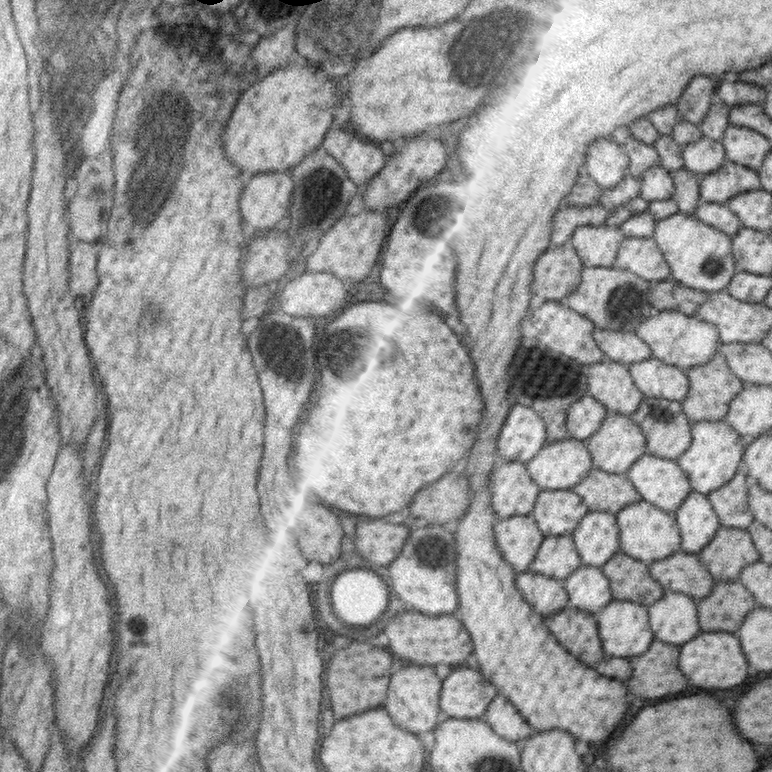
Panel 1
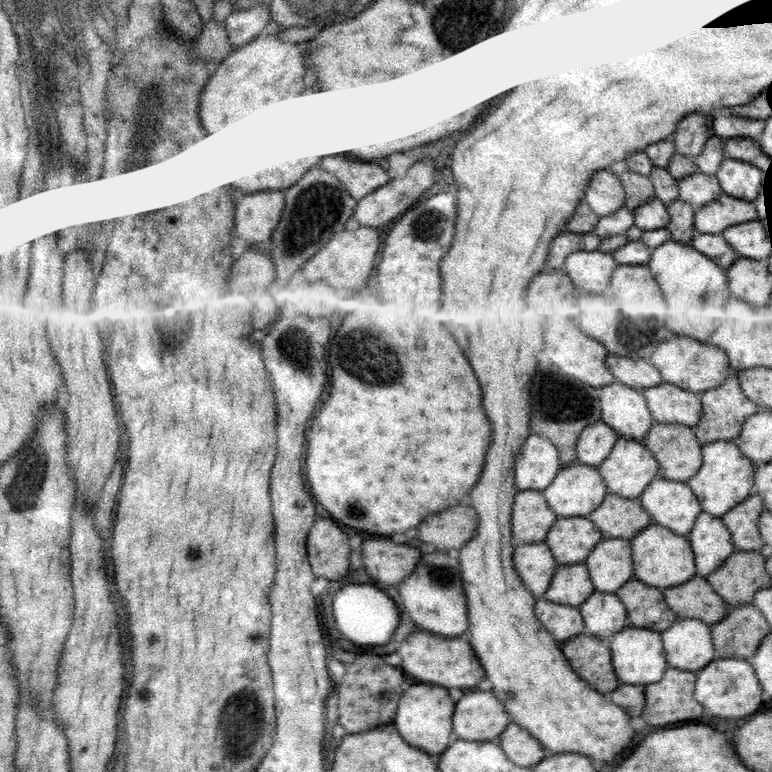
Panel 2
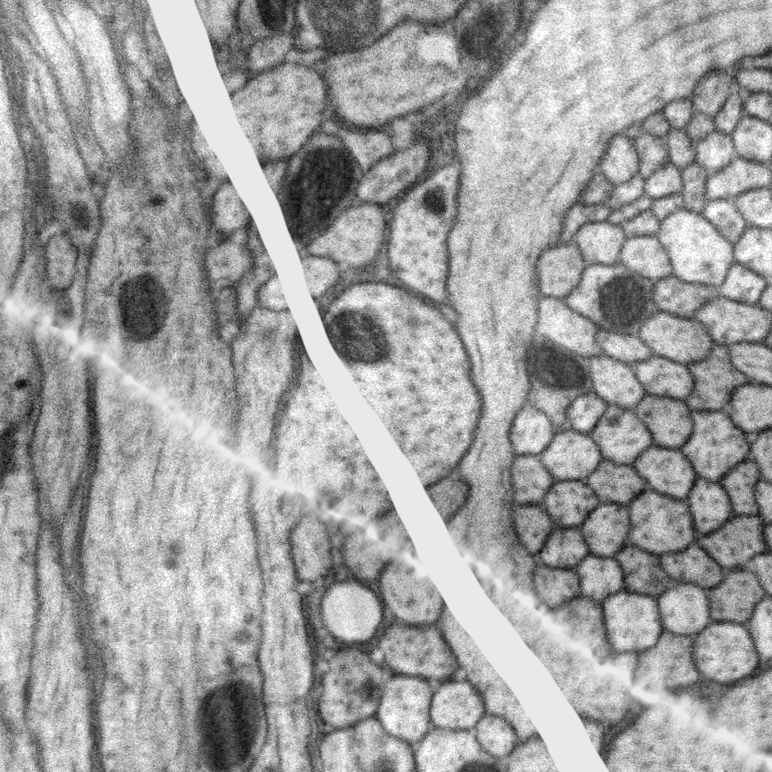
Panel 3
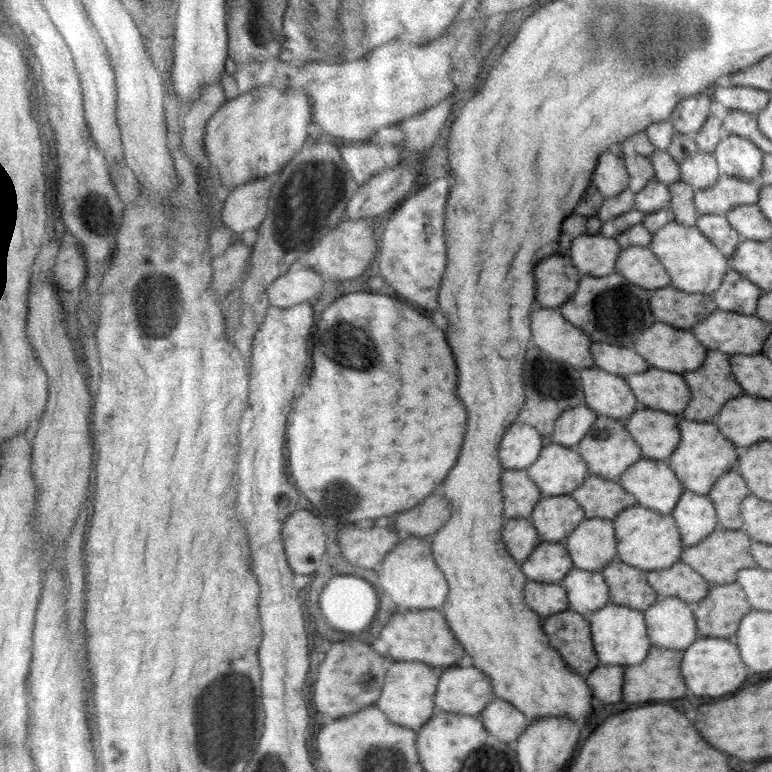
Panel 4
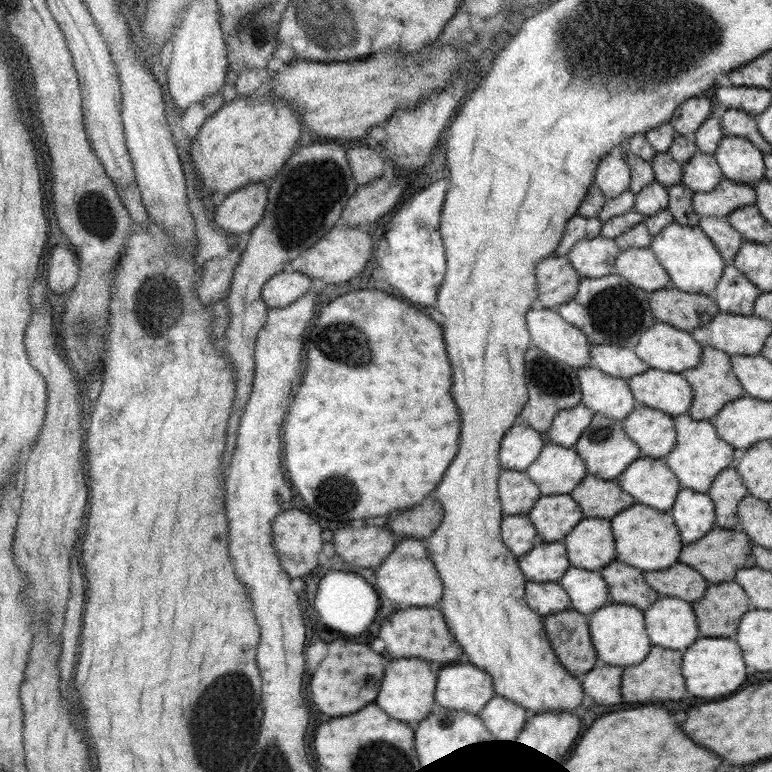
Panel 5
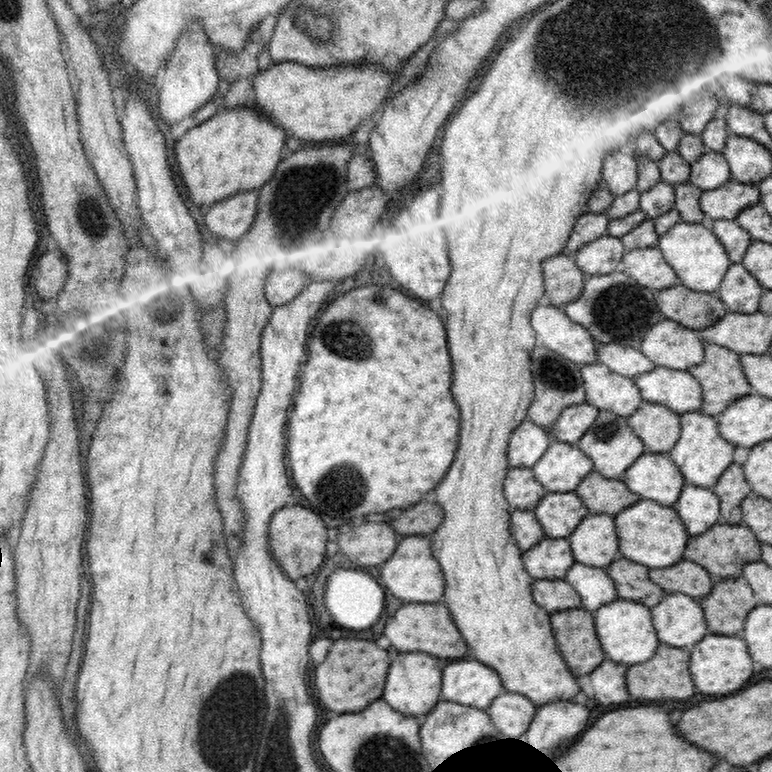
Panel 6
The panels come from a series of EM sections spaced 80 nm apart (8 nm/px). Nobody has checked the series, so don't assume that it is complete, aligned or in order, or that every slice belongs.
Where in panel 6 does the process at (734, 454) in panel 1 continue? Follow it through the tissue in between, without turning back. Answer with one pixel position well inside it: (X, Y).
(701, 453)

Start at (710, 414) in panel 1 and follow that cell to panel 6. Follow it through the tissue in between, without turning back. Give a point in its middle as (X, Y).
(721, 375)

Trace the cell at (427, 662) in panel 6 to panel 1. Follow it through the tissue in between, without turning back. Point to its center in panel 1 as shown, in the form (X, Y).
(412, 701)

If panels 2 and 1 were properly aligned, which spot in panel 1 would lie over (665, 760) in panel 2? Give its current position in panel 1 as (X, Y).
(651, 732)

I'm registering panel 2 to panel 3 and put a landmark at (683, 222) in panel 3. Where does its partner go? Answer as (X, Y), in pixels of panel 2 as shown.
(673, 254)

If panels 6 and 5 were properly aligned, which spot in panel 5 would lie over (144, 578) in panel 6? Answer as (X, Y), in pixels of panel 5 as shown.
(137, 581)

